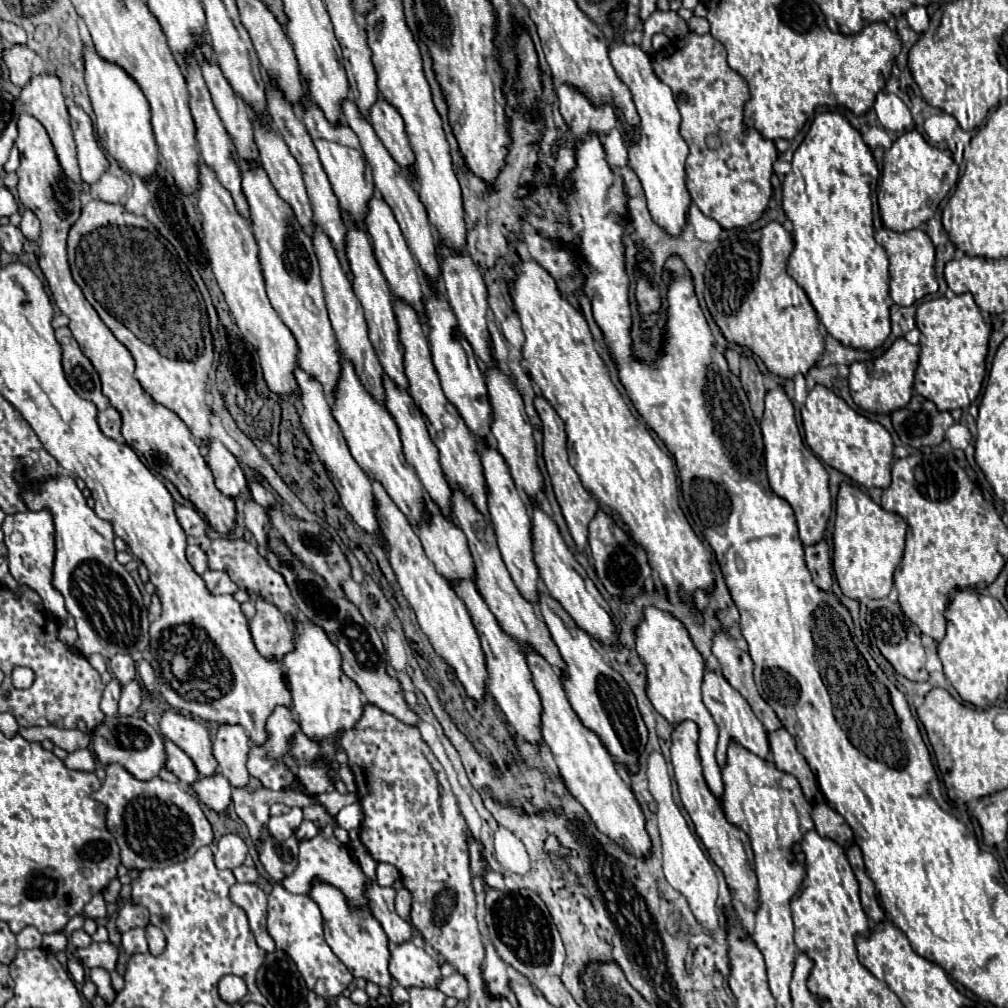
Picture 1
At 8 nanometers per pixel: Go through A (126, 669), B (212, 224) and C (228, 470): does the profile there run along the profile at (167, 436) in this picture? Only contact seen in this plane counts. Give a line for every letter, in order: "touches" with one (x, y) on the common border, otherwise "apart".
A: apart
B: apart
C: touches (217, 486)

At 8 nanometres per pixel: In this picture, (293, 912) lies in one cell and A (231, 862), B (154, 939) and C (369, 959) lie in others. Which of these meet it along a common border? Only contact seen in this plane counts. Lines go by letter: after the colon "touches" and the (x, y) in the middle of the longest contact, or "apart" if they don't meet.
A: apart
B: apart
C: touches (325, 938)

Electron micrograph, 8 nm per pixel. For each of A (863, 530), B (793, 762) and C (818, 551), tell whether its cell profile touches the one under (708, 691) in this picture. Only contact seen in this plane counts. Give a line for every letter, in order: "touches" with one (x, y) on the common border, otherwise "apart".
A: apart
B: touches (769, 746)
C: apart

